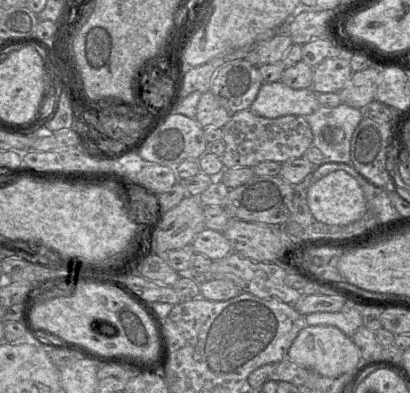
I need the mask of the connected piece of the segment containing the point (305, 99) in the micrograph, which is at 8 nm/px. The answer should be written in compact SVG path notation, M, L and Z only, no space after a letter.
M280 80L263 83L249 110L266 118L308 116L320 107L317 94L312 88L293 89Z

